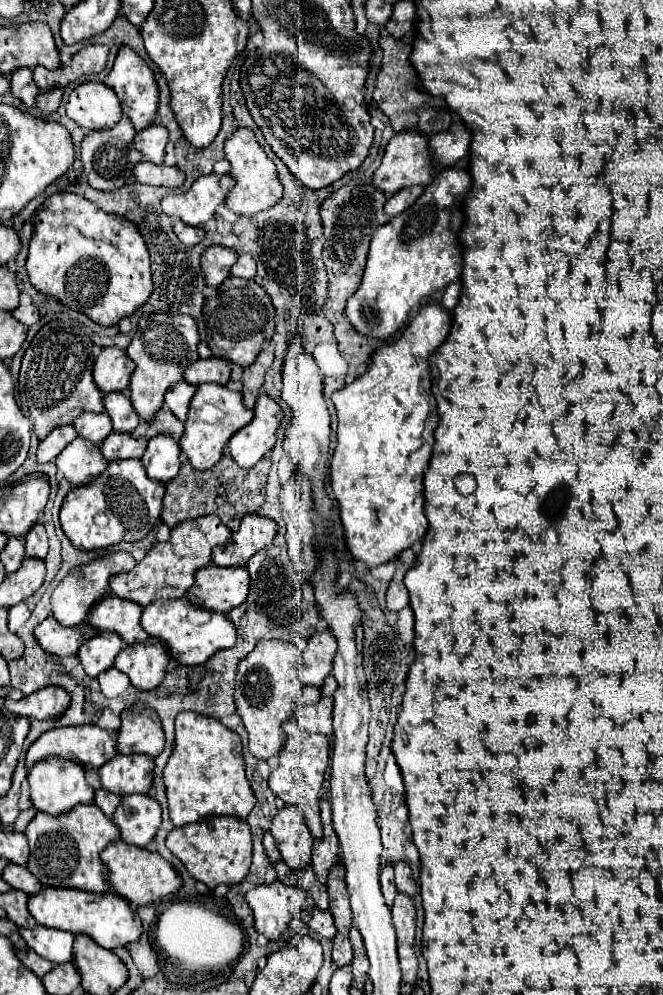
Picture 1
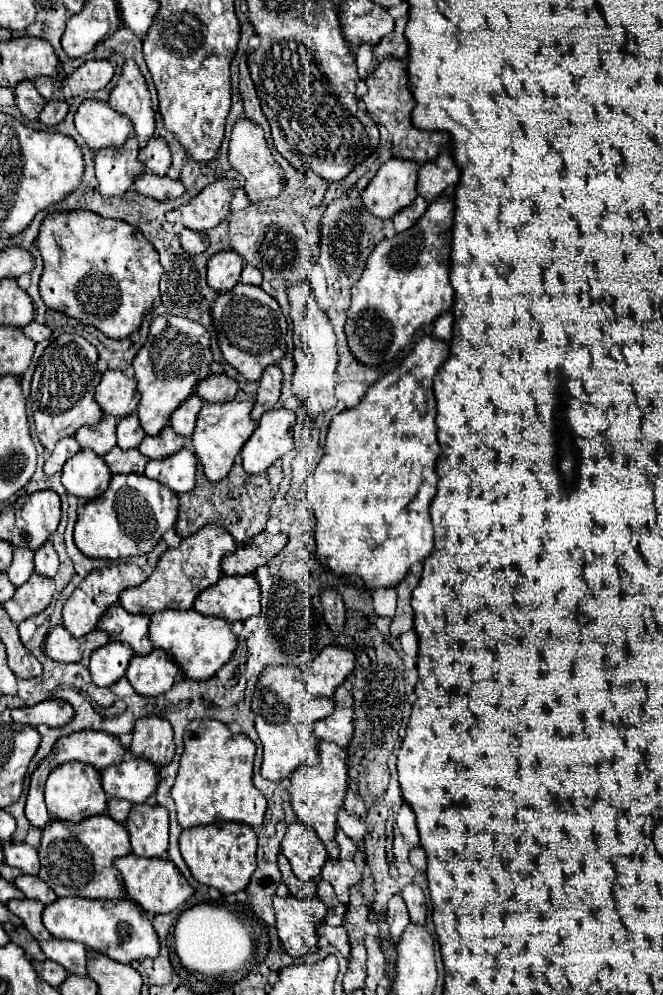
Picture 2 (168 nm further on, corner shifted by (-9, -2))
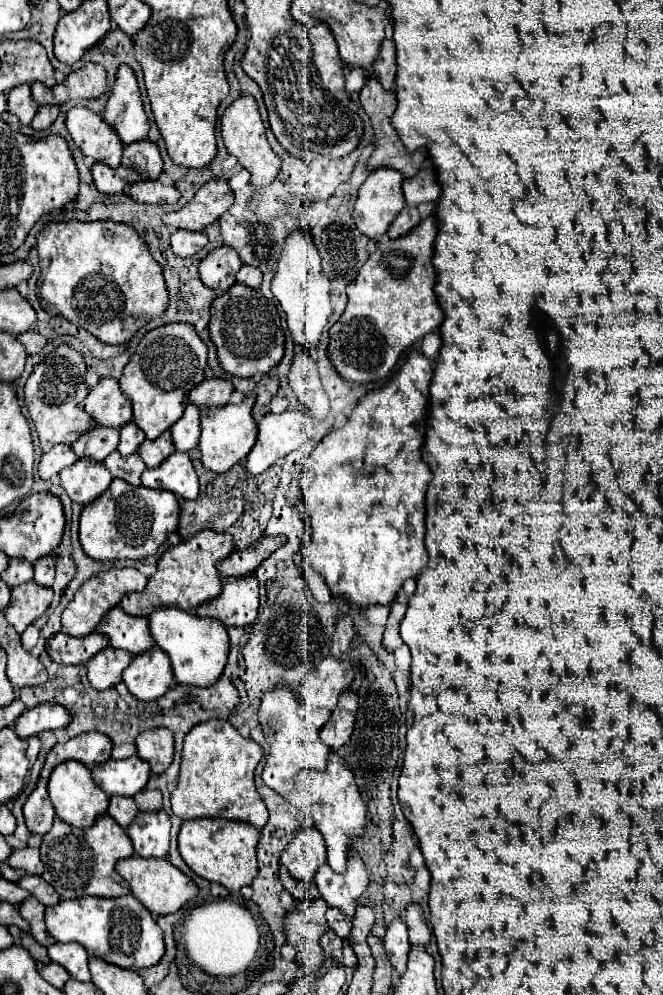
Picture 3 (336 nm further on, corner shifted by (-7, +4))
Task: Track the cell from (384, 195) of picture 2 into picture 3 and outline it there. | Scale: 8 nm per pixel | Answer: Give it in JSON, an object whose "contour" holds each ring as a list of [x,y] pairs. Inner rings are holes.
{"contour":[[[375,170],[373,174],[367,176],[363,186],[359,188],[359,198],[353,208],[353,222],[371,240],[379,240],[391,222],[397,218],[397,214],[405,208],[405,198],[403,198],[403,176],[397,174],[397,170]]]}

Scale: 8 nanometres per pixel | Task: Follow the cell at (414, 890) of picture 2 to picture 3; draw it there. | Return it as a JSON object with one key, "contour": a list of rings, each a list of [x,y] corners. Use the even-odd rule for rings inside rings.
{"contour":[[[419,904],[407,906],[405,922],[407,922],[407,928],[409,928],[411,946],[425,946],[427,948],[431,932],[427,928],[427,922],[425,922],[425,916],[423,916],[423,910],[421,910]]]}

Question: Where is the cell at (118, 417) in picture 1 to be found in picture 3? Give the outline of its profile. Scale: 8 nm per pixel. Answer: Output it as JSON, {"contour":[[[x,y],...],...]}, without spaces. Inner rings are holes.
{"contour":[[[129,422],[125,428],[121,428],[121,442],[119,442],[119,454],[121,456],[129,456],[133,452],[137,452],[137,448],[141,446],[141,442],[145,440],[145,434],[141,434],[141,430]]]}

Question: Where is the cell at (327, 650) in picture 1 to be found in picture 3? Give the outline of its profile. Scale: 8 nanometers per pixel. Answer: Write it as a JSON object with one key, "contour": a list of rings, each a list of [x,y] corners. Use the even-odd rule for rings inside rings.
{"contour":[[[327,656],[317,670],[305,678],[299,696],[313,708],[333,710],[337,706],[339,694],[349,688],[353,680],[353,668],[345,660],[335,660]]]}

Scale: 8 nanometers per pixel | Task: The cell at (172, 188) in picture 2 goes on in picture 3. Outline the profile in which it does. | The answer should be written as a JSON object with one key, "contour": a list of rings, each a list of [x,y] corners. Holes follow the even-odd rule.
{"contour":[[[141,180],[131,186],[129,196],[143,204],[175,204],[179,192],[175,186],[165,186],[159,180]]]}

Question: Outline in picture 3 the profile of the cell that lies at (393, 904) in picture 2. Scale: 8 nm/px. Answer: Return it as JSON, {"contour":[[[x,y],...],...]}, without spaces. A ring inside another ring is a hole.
{"contour":[[[395,918],[389,928],[387,934],[383,938],[385,950],[387,950],[387,958],[393,964],[393,968],[397,970],[397,974],[401,976],[405,972],[407,966],[407,954],[409,954],[409,938],[407,938],[407,926],[403,918]]]}

